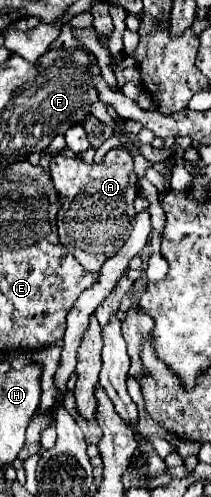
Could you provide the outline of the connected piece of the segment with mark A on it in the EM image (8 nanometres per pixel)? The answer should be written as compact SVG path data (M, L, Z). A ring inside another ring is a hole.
M123 145L111 149L101 163L93 163L93 165L87 165L81 157L65 159L61 155L55 155L51 159L49 175L53 179L61 203L61 209L57 213L57 229L63 247L81 263L85 271L99 271L103 263L111 255L115 255L115 251L119 251L119 247L123 245L123 241L131 231L131 221L135 217L133 201L137 197L137 175L133 173L133 155Z

